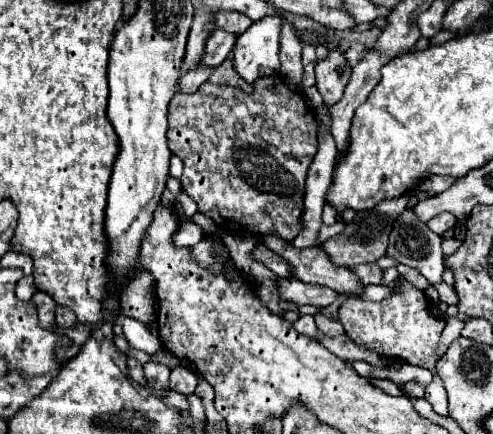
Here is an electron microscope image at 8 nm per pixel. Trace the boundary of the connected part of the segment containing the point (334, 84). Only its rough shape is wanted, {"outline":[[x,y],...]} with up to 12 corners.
{"outline":[[343,52],[315,64],[317,90],[335,104],[351,76]]}

